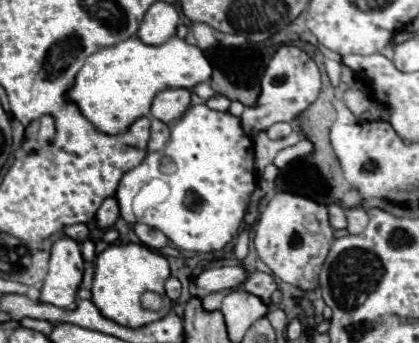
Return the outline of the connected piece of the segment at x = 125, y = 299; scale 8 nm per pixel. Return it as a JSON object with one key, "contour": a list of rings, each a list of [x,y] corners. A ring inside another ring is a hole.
{"contour":[[[113,243],[95,257],[91,299],[107,319],[113,319],[115,323],[125,327],[141,327],[165,317],[167,311],[171,309],[171,301],[165,297],[165,289],[163,289],[163,283],[167,279],[169,279],[169,263],[161,253],[151,251],[141,243],[127,243],[127,245]],[[147,291],[159,293],[163,297],[165,307],[161,311],[149,311],[141,305],[141,295]]]}

